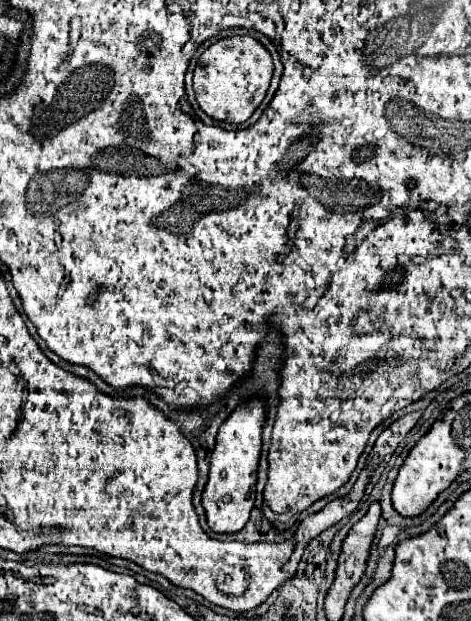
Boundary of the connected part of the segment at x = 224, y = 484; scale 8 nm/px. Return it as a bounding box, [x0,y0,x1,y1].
[202,399,264,533]

